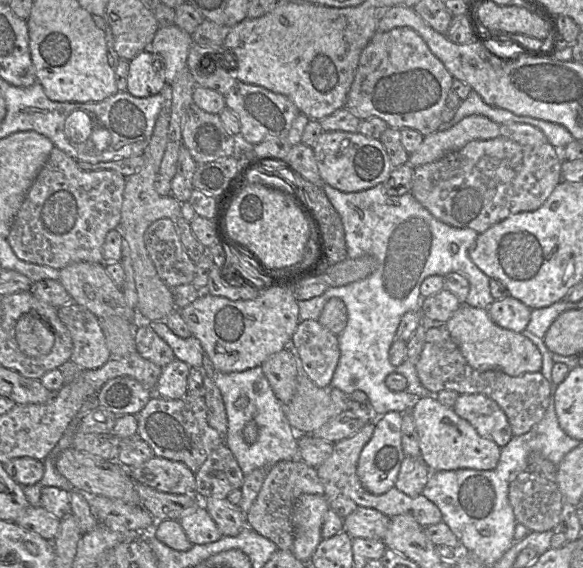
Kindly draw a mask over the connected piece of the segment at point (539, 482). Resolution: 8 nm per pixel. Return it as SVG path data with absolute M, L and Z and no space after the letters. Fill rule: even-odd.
M522 471L510 482L508 499L517 522L525 525L530 532L557 529L564 499L555 481L546 479L533 471Z

